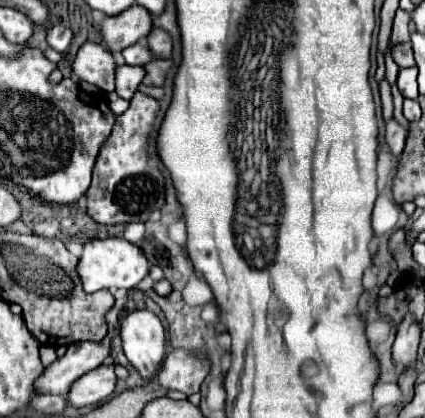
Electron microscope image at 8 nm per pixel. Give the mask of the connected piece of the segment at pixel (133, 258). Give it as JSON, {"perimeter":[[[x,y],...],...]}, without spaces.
{"perimeter":[[[105,237],[85,243],[77,271],[81,275],[85,293],[95,293],[99,289],[133,289],[149,273],[149,267],[151,265],[145,253],[137,245],[123,237]]]}

